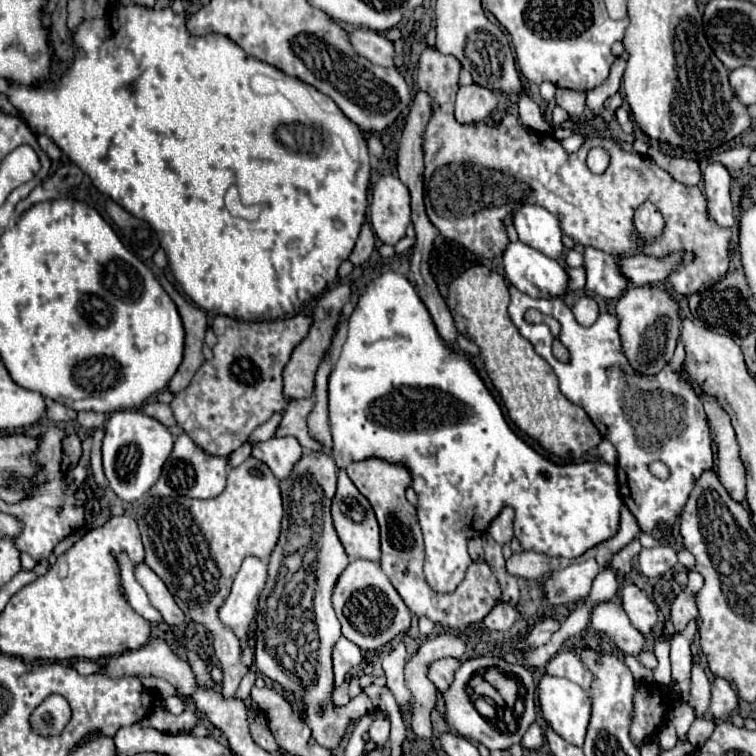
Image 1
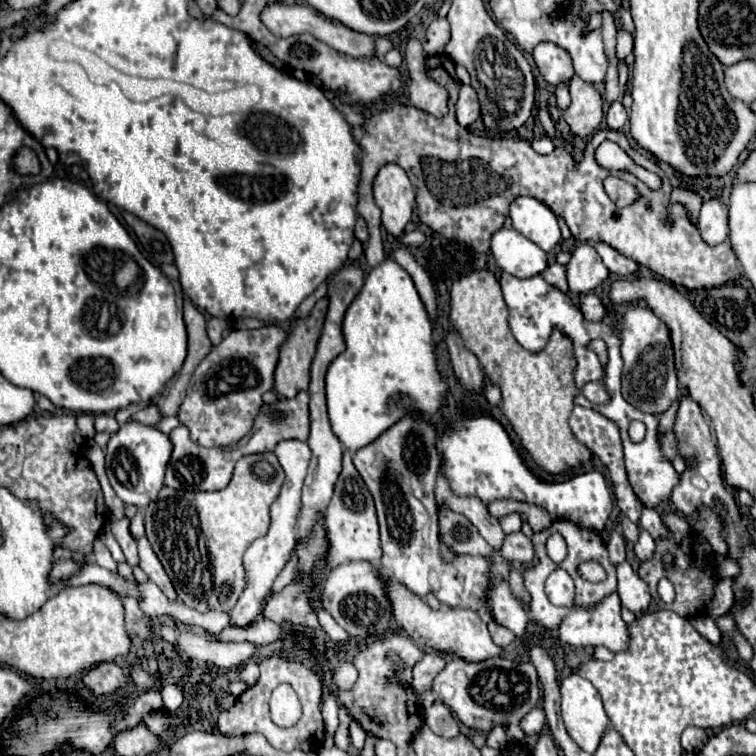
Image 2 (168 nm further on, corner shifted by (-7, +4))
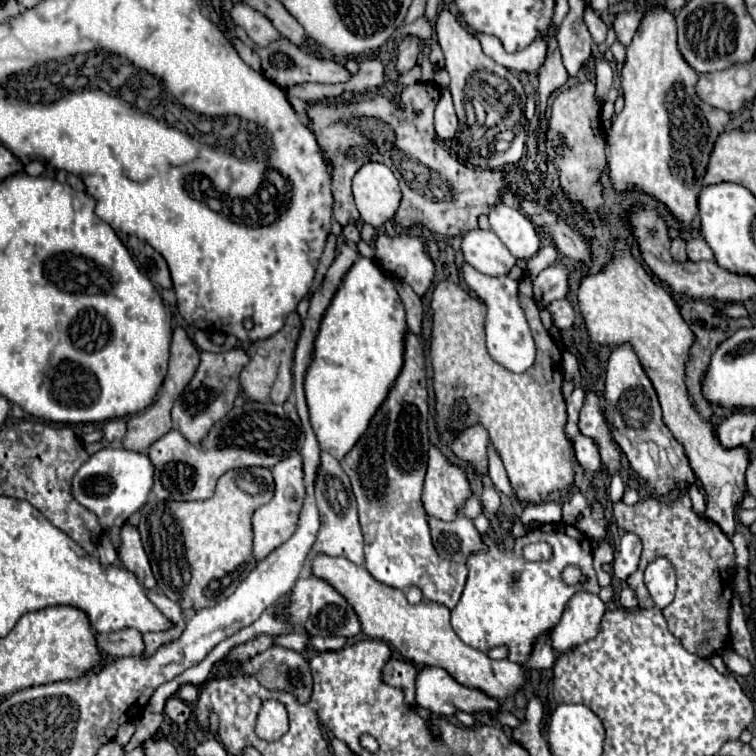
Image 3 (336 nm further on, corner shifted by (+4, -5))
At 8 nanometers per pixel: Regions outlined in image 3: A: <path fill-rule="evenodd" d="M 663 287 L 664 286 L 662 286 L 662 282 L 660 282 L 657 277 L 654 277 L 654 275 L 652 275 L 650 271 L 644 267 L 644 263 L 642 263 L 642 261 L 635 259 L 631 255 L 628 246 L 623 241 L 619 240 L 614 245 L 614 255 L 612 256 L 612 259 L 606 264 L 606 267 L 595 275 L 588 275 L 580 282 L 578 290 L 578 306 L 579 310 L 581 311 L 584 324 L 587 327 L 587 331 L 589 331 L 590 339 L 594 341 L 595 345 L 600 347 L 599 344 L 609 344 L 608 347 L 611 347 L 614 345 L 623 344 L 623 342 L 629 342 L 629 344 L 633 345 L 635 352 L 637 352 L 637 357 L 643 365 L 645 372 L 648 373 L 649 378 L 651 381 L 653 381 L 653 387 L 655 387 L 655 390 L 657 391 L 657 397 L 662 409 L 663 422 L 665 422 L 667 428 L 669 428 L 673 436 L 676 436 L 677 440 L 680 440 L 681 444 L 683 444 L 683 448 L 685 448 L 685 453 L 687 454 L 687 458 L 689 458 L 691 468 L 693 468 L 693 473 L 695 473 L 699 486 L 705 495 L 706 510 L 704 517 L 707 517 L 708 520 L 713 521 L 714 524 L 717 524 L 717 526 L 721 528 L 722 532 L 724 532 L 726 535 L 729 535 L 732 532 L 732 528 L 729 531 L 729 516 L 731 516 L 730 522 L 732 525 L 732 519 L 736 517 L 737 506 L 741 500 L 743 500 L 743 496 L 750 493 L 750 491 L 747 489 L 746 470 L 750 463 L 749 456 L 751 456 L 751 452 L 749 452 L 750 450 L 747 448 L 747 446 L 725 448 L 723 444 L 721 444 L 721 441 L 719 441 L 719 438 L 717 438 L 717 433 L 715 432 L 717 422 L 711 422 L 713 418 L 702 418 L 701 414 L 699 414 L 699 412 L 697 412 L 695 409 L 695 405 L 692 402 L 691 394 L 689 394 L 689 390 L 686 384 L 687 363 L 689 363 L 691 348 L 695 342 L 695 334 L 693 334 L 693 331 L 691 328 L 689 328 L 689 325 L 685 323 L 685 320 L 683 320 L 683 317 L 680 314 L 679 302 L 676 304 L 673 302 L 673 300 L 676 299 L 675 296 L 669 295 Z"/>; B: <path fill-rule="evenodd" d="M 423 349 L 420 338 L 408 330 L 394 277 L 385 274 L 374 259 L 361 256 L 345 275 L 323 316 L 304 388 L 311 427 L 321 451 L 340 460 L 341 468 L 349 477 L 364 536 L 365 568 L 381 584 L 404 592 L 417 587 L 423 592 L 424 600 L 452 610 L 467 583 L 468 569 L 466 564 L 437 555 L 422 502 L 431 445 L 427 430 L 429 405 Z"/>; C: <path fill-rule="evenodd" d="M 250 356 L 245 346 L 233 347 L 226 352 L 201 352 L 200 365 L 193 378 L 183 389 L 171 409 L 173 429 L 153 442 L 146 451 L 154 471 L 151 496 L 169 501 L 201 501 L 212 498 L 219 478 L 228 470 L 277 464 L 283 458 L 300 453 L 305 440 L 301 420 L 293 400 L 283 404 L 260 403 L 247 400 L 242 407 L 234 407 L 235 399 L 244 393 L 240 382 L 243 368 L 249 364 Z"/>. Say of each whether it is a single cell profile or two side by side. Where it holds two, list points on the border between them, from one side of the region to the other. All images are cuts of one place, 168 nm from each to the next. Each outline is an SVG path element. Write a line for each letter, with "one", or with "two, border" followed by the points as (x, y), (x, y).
A: one
B: two, border (410, 333), (404, 340), (404, 361), (394, 384), (372, 416), (365, 431), (340, 460)
C: two, border (233, 408), (198, 443), (190, 443), (176, 429), (173, 429)

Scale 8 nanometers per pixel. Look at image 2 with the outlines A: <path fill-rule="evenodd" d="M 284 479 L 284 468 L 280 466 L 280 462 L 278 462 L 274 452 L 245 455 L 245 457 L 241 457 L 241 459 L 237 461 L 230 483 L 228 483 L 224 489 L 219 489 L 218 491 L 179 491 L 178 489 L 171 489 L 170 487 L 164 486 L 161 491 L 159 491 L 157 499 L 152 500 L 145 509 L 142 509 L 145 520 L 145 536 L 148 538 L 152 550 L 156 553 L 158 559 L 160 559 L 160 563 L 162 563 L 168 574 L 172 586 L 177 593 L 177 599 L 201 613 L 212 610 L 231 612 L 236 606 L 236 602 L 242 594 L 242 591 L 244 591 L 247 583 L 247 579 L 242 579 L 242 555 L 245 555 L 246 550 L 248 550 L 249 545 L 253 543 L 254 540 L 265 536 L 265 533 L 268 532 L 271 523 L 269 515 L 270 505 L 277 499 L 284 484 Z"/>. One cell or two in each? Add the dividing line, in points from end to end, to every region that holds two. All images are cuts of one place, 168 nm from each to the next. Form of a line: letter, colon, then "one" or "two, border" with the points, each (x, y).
A: one

